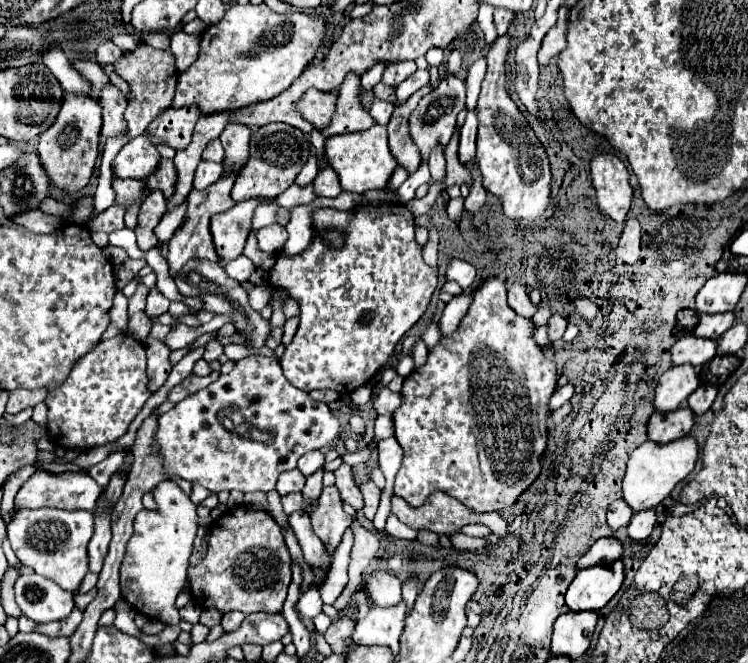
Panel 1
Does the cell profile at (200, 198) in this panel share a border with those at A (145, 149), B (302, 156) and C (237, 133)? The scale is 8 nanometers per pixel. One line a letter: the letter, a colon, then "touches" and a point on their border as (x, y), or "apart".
A: apart
B: touches (231, 190)
C: touches (230, 173)

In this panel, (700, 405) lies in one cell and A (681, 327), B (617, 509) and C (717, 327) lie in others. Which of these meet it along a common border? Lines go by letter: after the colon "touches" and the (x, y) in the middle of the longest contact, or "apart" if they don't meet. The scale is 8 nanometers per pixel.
A: apart
B: apart
C: apart

